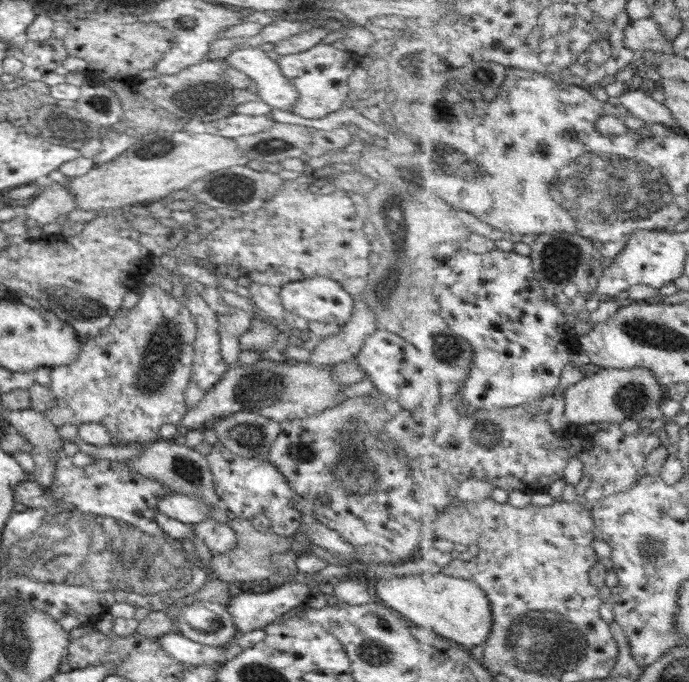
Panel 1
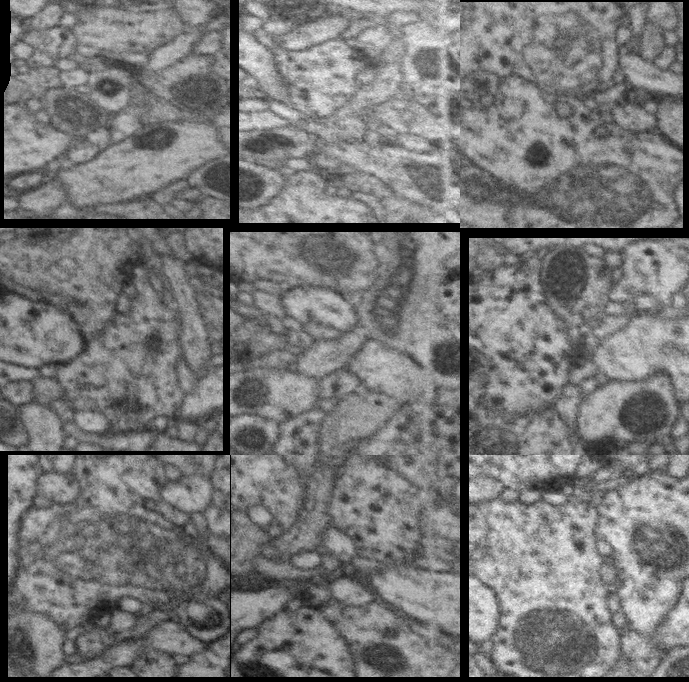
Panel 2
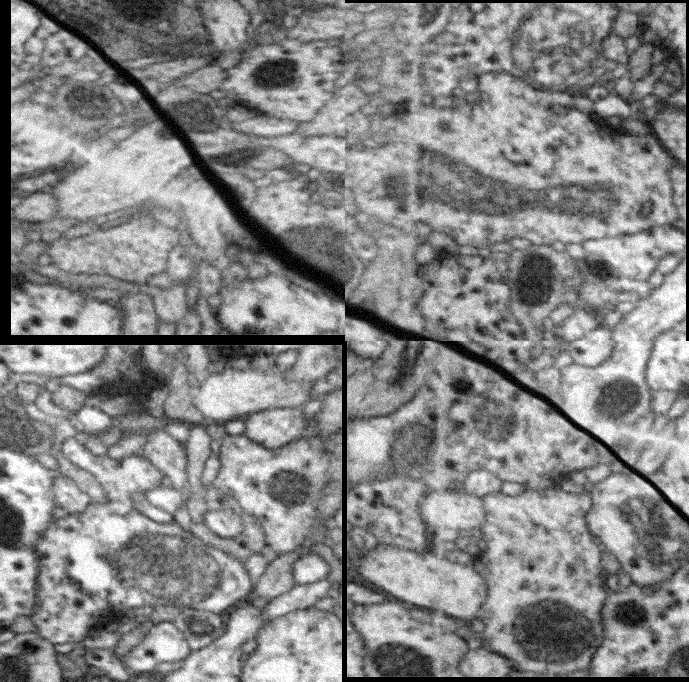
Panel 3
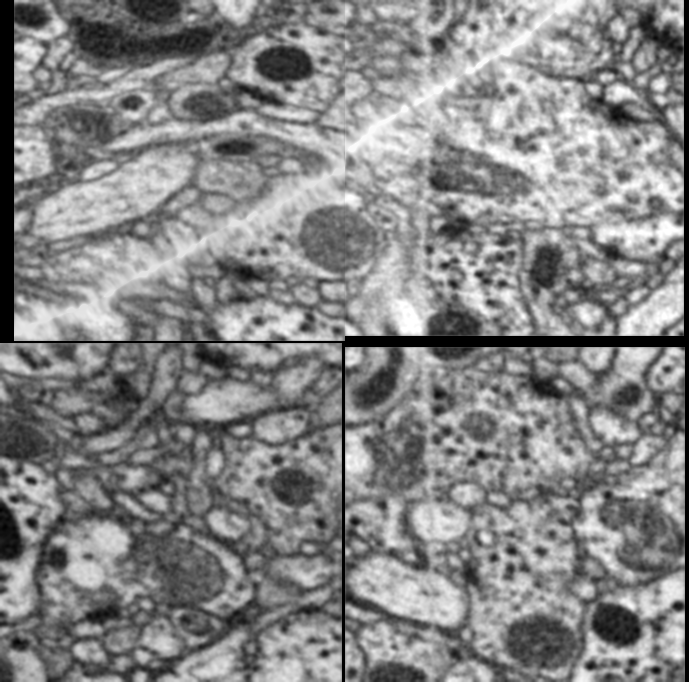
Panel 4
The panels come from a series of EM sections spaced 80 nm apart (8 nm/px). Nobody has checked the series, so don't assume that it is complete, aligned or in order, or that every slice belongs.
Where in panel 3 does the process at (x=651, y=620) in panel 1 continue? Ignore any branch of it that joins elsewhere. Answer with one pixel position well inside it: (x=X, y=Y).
(x=655, y=518)

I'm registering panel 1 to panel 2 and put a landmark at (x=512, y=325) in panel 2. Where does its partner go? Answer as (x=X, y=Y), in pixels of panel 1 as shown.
(x=498, y=310)

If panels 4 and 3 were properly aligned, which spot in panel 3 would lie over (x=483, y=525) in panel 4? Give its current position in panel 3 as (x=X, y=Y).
(x=494, y=515)

